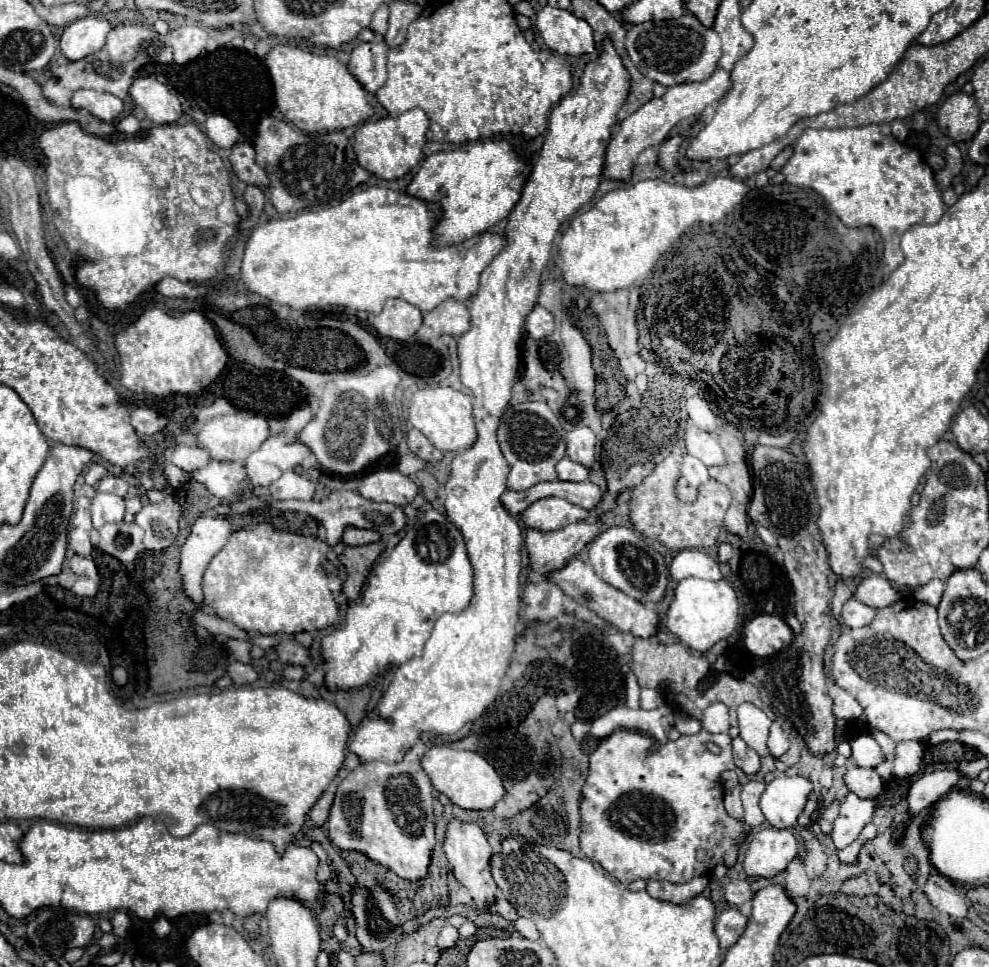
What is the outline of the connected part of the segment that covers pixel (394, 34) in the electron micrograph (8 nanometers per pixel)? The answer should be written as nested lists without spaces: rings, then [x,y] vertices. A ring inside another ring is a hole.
[[[394,1],[390,3],[390,19],[388,19],[388,31],[384,33],[382,41],[394,49],[400,47],[406,39],[406,29],[408,25],[418,19],[418,15],[422,13],[422,9],[412,3],[412,1]]]

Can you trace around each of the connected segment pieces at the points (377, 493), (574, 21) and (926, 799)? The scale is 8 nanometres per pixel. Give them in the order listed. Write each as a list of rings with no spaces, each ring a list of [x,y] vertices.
[[[380,469],[362,477],[358,493],[370,501],[388,501],[404,507],[414,501],[418,487],[396,469]]]
[[[546,5],[536,17],[535,27],[542,41],[560,55],[586,55],[596,49],[592,27],[570,11]]]
[[[934,771],[934,773],[926,773],[920,775],[912,781],[910,789],[908,789],[908,815],[914,817],[920,811],[924,811],[926,807],[934,805],[936,801],[940,801],[960,779],[958,771]]]

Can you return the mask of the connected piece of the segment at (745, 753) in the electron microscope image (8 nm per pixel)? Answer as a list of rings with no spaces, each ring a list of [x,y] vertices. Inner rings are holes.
[[[740,737],[732,739],[732,755],[738,769],[742,769],[746,775],[756,775],[760,769],[760,755],[750,749]]]

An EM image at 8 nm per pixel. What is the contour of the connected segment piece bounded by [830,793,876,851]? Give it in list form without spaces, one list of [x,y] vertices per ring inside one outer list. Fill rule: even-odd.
[[[848,793],[842,801],[840,807],[840,815],[834,821],[834,829],[832,829],[832,843],[834,847],[840,851],[844,847],[848,847],[862,831],[862,827],[872,821],[874,815],[874,801],[872,799],[860,799],[854,793]]]

